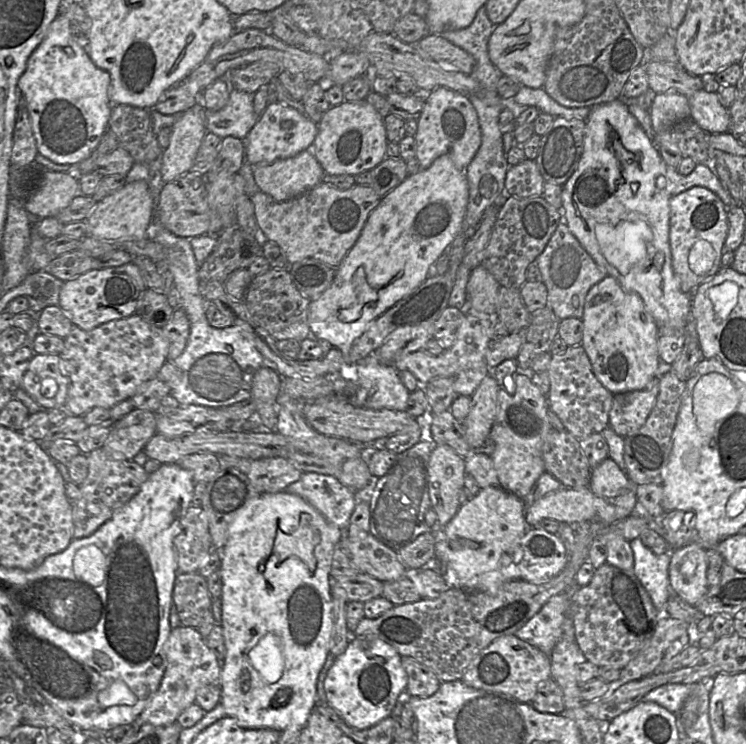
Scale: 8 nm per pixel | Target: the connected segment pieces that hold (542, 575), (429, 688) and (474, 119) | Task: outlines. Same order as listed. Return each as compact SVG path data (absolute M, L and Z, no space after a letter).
M530 528L521 539L523 557L504 569L507 580L543 584L558 575L567 564L566 548L558 534Z
M407 656L401 657L401 664L407 674L406 694L408 696L428 697L439 689L441 681L425 665Z
M446 87L426 93L414 140L422 169L429 168L438 157L448 155L458 169L465 171L481 144L478 116L468 96Z

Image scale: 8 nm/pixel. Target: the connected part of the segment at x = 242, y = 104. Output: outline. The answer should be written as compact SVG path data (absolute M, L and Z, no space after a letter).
M231 88L229 100L226 106L219 111L210 111L205 109L207 132L213 133L221 139L227 136L233 136L244 140L260 117L254 111L254 95L255 94L253 93L241 92Z

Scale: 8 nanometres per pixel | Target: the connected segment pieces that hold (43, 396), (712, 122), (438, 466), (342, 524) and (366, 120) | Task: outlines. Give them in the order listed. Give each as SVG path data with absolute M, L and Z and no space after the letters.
M35 353L20 388L42 407L41 410L63 408L67 400L69 378L59 354Z
M713 87L698 90L688 97L690 117L709 134L729 132L729 108L724 107Z
M434 444L428 463L428 489L437 515L436 529L442 529L461 506L459 493L465 476L464 458L447 445Z
M314 472L303 473L284 491L303 498L331 524L346 530L357 501L354 492L335 477Z
M364 99L344 101L330 107L318 123L318 133L313 145L315 157L325 173L355 176L366 170L371 171L386 159L387 143L382 116Z

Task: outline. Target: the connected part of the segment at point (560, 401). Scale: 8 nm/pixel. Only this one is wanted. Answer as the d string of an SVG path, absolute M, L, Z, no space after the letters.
M582 345L568 346L561 354L553 355L547 373L550 380L547 395L549 407L562 421L565 429L577 440L601 433L609 425L614 394L595 376Z

